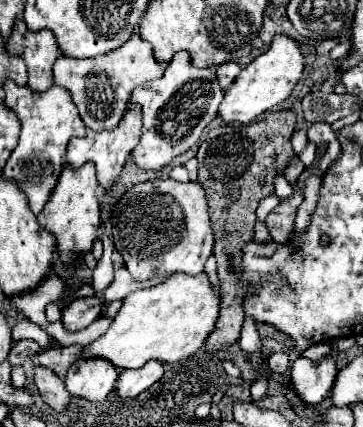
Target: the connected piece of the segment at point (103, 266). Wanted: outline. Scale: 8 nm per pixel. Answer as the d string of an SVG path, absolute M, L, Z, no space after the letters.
M102 225L100 231L102 231L100 239L102 239L102 243L104 243L104 253L102 253L102 257L98 259L98 265L96 265L96 269L94 269L94 275L92 275L92 287L94 287L96 297L100 299L100 303L102 303L102 307L104 307L104 305L106 305L104 291L106 291L106 287L112 283L112 279L114 279L114 263L112 263L114 243L110 241L108 231L106 231L104 225Z

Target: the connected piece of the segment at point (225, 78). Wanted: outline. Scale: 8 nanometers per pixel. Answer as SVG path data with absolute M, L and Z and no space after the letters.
M224 63L224 65L220 65L218 69L216 69L216 73L218 73L218 83L222 83L222 89L226 91L234 81L236 81L236 75L240 73L240 65L238 63Z

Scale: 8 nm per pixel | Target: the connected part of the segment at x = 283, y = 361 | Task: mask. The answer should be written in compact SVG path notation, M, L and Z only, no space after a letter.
M282 351L272 353L272 355L268 357L268 367L270 367L272 373L276 373L276 375L284 375L284 373L288 371L288 367L290 367L290 359L288 359L288 355L282 353Z

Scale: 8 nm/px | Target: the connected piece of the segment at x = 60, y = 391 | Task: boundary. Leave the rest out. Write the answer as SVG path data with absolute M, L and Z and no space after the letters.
M36 365L34 367L34 381L38 387L38 393L42 395L42 399L54 409L54 411L64 411L68 401L70 401L70 393L64 385L64 381L48 367L44 365Z

